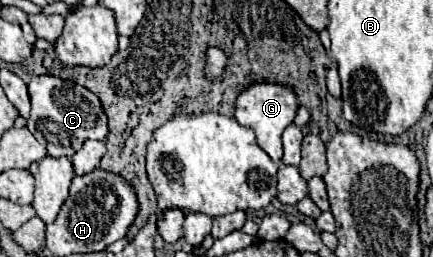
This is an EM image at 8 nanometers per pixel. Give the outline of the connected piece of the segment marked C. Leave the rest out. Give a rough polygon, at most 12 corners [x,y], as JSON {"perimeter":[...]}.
{"perimeter":[[57,76],[29,82],[27,128],[71,158],[107,138],[91,90]]}

